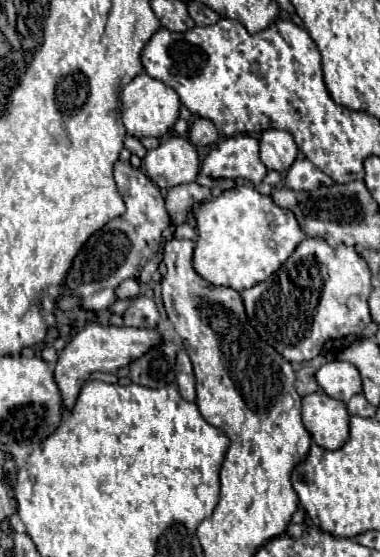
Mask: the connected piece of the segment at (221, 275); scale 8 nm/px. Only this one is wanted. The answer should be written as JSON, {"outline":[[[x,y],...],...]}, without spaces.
{"outline":[[[252,185],[228,189],[220,197],[202,203],[196,211],[196,223],[198,241],[194,249],[194,269],[212,285],[238,291],[268,279],[306,239],[296,215],[278,207],[270,195],[262,195]]]}

